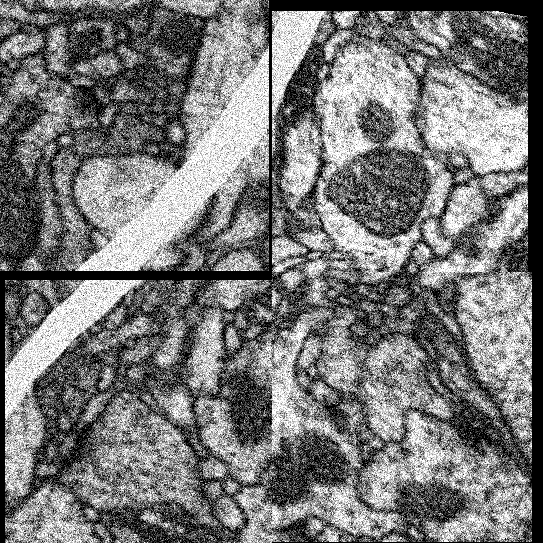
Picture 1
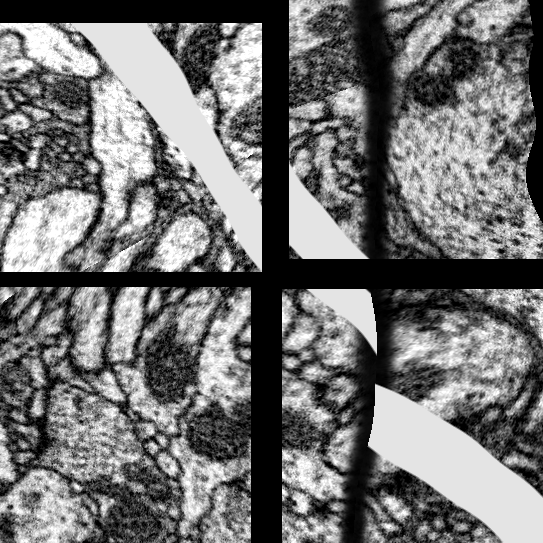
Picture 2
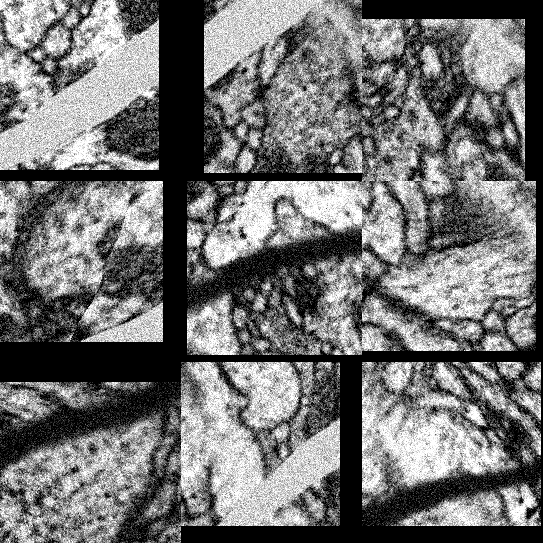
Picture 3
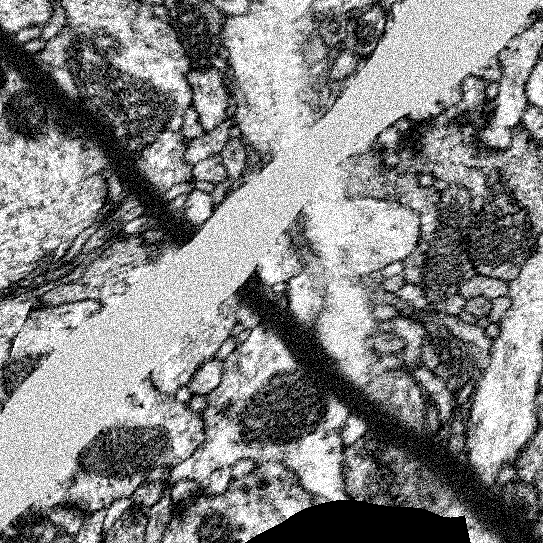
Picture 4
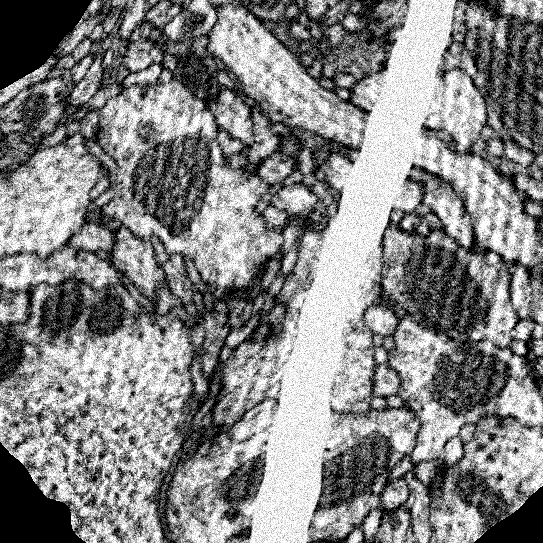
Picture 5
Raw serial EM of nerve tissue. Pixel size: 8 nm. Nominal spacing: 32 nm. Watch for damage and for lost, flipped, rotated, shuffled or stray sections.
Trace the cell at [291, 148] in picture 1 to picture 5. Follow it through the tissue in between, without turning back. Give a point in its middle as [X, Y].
[233, 116]

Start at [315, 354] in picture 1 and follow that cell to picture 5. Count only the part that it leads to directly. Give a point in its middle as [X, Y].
[382, 320]

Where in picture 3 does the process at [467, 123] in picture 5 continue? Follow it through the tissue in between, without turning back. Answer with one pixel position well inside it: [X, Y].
[269, 381]

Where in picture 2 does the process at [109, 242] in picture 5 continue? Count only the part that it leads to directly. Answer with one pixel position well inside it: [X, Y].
[395, 22]

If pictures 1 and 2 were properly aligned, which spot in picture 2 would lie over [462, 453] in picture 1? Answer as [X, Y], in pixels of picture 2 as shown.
[399, 334]

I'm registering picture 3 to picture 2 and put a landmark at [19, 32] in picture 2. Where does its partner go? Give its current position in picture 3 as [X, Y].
[276, 199]

